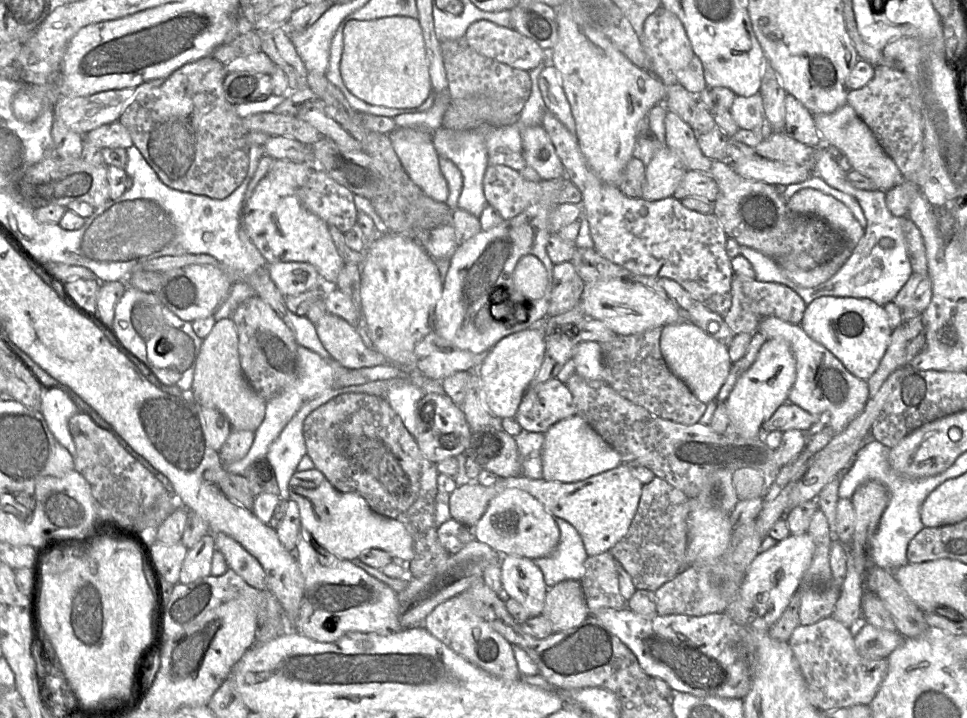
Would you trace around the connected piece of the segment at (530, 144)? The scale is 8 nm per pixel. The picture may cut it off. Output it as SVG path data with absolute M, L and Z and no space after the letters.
M542 125L521 127L523 156L542 180L566 176L565 168L551 139Z

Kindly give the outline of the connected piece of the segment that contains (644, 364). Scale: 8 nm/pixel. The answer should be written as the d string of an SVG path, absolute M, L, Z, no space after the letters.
M655 327L631 335L617 335L610 342L600 343L605 365L605 382L621 396L655 416L685 425L696 424L704 414L707 404L700 401L668 368L660 349L662 328Z

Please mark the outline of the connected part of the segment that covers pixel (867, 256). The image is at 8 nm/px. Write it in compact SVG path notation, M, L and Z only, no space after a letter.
M824 144L817 147L817 161L813 174L805 181L787 185L776 185L780 194L788 200L794 193L812 188L831 195L852 212L864 229L864 235L839 271L827 281L815 287L801 287L791 281L783 267L774 259L751 247L740 245L740 254L751 263L755 278L761 282L776 282L794 290L808 305L821 296L868 298L880 306L893 301L898 291L913 273L907 253L901 216L893 215L886 206L886 191L862 190L852 186L843 170L827 152Z

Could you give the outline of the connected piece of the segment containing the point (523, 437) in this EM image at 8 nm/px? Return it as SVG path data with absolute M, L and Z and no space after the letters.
M523 430L515 437L521 461L521 475L542 479L544 433Z

